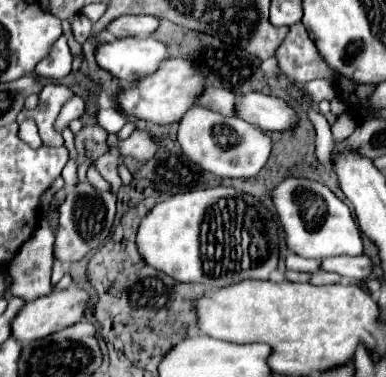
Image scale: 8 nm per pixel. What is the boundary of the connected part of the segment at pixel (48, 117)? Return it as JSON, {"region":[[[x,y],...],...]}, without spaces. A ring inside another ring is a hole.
{"region":[[[49,83],[43,87],[43,91],[39,93],[39,105],[35,109],[23,109],[17,117],[17,123],[21,123],[25,117],[33,119],[39,127],[39,135],[43,139],[45,145],[55,145],[61,147],[63,145],[63,137],[55,131],[53,123],[63,107],[65,101],[69,101],[73,97],[73,91],[69,91],[69,87],[65,85],[57,85],[57,83]]]}

